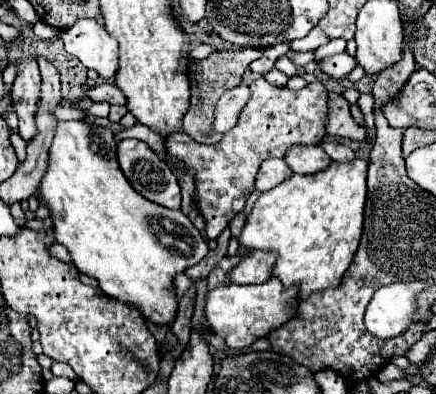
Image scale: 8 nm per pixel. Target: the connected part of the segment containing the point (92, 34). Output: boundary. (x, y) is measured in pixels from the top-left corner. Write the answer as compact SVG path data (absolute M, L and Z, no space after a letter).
M82 19L74 27L70 27L66 31L60 31L60 39L64 41L64 49L74 59L78 59L86 69L94 69L104 83L114 81L114 75L118 71L118 43L114 41L114 37L110 37L104 31L104 27L100 27L96 21Z

